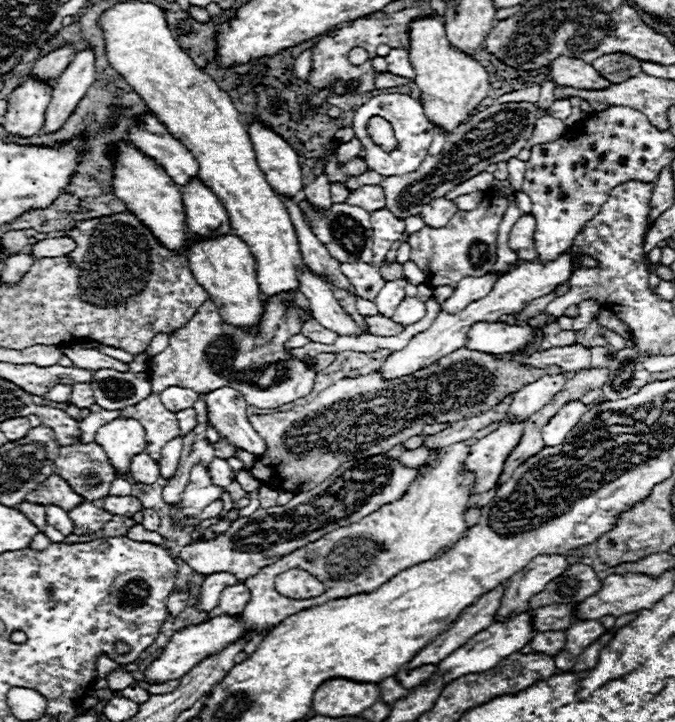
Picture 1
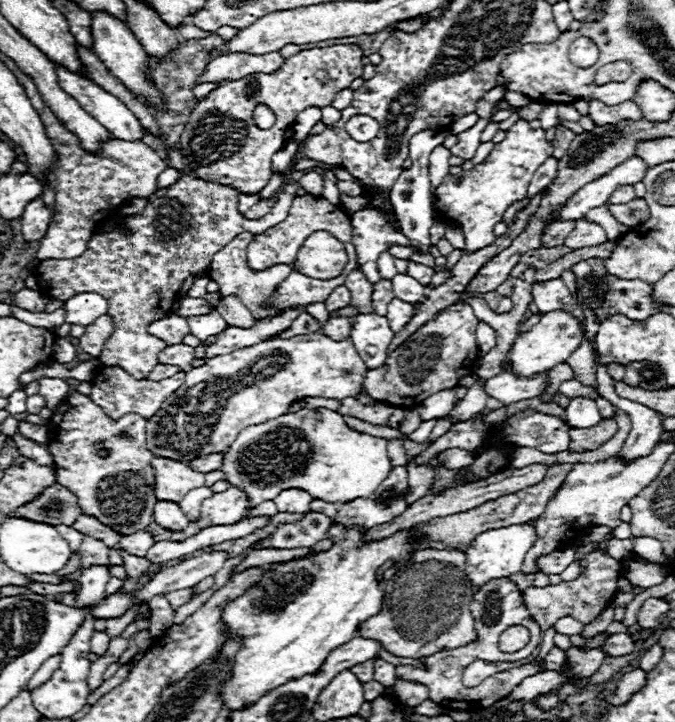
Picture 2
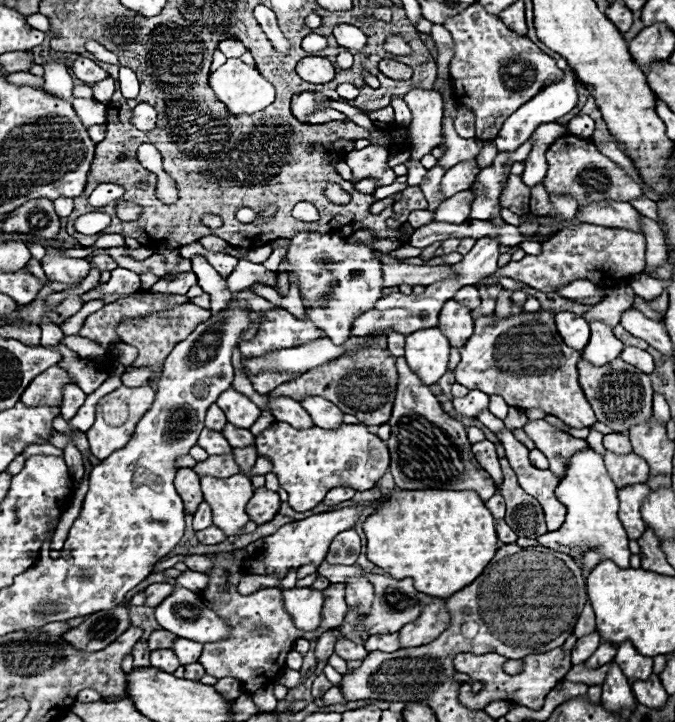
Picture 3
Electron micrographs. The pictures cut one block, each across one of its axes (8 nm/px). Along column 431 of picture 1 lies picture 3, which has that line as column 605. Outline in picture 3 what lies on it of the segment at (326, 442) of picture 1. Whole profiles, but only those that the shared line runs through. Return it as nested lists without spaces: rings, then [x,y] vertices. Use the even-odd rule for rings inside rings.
[[[616,358],[610,362],[606,368],[594,368],[592,364],[586,364],[584,360],[578,362],[578,372],[580,372],[580,386],[598,418],[598,422],[604,422],[610,426],[614,432],[624,434],[632,426],[648,422],[652,416],[652,386],[650,386],[650,376],[640,372],[638,368],[626,364],[624,360]]]

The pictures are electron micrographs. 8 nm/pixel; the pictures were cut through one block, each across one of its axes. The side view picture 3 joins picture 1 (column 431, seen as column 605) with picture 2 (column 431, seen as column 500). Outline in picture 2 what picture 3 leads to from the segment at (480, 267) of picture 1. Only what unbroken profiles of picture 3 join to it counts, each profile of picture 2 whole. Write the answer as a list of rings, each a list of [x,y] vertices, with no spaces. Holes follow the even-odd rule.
[[[410,262],[410,266],[408,266],[408,274],[412,276],[412,278],[416,278],[420,284],[428,284],[430,282],[430,278],[434,276],[434,268],[428,268],[428,266],[424,266],[424,264],[416,264],[416,262]]]

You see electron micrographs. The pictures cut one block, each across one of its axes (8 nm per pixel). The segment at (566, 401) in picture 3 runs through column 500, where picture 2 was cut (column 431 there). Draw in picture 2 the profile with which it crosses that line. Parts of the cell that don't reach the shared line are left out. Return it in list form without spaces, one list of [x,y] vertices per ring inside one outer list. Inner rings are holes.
[[[464,302],[440,310],[432,320],[428,320],[428,324],[398,346],[384,366],[366,372],[362,382],[364,392],[380,402],[388,402],[394,408],[416,408],[428,396],[456,388],[462,378],[474,374],[474,364],[478,360],[478,324],[480,320],[474,316],[472,306]]]

